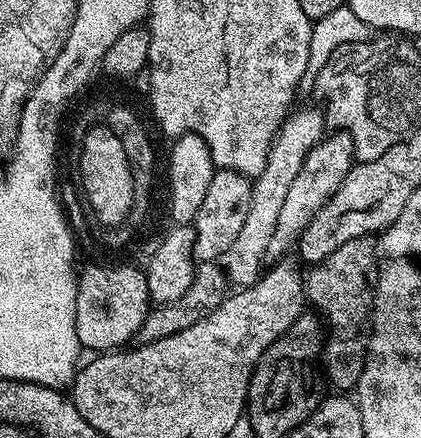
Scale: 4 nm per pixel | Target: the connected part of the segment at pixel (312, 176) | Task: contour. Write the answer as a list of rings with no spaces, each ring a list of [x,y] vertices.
[[[331,131],[322,141],[314,145],[305,155],[305,163],[301,163],[301,171],[297,171],[293,184],[283,202],[277,218],[277,228],[273,230],[273,239],[269,239],[267,261],[278,262],[287,252],[294,250],[299,244],[299,237],[309,227],[313,215],[333,199],[333,191],[341,187],[345,175],[349,175],[351,166],[356,164],[353,139],[342,131]]]

